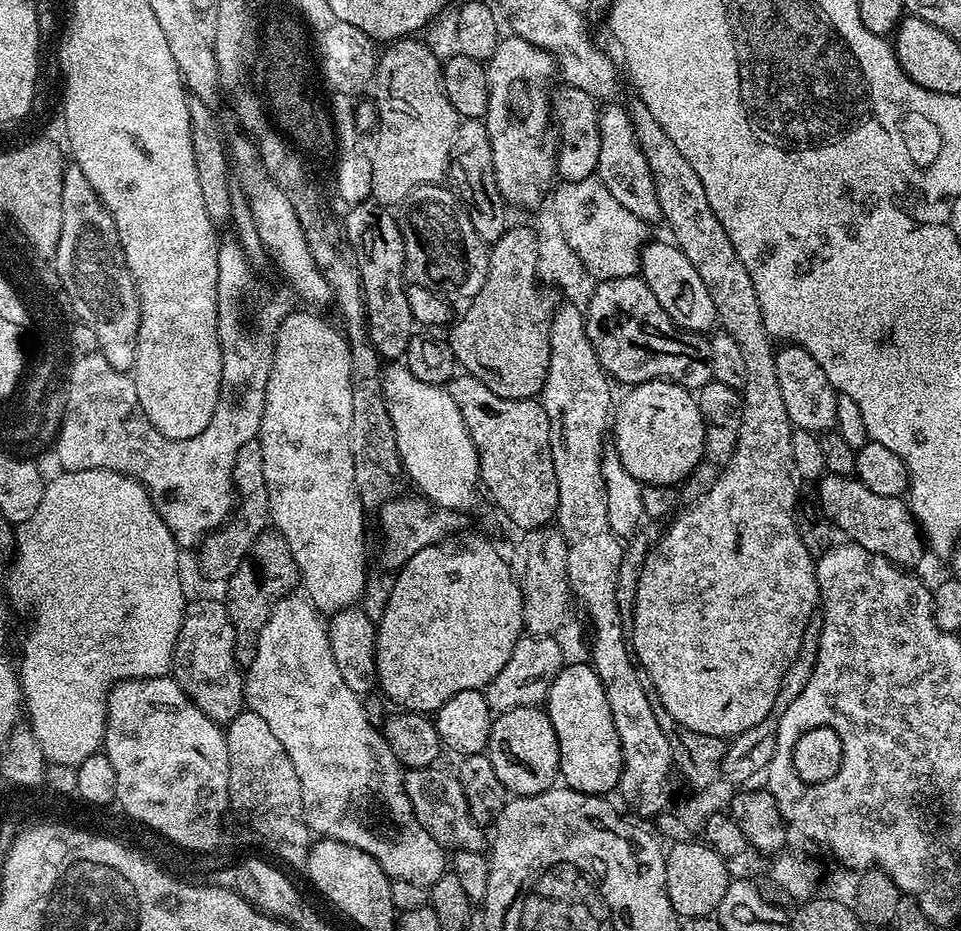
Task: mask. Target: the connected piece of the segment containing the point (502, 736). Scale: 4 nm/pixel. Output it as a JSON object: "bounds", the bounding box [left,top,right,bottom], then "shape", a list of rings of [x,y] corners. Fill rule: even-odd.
{"bounds":[486,706,560,797],"shape":[[[540,706],[515,708],[509,712],[499,713],[492,721],[486,755],[490,758],[490,766],[494,766],[502,786],[507,788],[513,797],[542,794],[547,788],[553,787],[560,776],[558,734],[554,734],[554,726],[550,722],[547,711]]]}

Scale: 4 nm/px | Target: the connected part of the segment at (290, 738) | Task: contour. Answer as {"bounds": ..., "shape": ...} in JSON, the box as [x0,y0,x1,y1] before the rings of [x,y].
{"bounds":[244,594,446,886],"shape":[[[289,594],[277,600],[268,621],[262,626],[258,654],[254,654],[254,662],[244,678],[247,707],[266,721],[274,738],[282,742],[282,750],[290,754],[290,762],[294,762],[302,786],[304,819],[311,831],[313,828],[320,832],[316,834],[323,834],[327,839],[341,840],[350,846],[358,846],[358,850],[366,850],[392,880],[405,879],[431,886],[446,871],[445,849],[418,822],[404,789],[402,766],[384,741],[381,729],[372,728],[360,701],[363,699],[342,682],[342,674],[338,674],[338,666],[334,666],[334,654],[330,654],[321,613],[303,595],[296,595]]]}

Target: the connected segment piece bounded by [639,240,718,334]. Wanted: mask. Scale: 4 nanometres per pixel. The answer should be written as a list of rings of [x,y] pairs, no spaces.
[[[656,240],[651,244],[651,242],[645,243],[640,250],[640,270],[639,275],[642,277],[644,283],[650,286],[650,290],[654,294],[654,298],[658,298],[658,306],[662,306],[662,310],[666,310],[666,314],[670,314],[670,318],[674,323],[680,328],[684,329],[685,332],[699,332],[701,334],[708,334],[717,327],[718,321],[716,318],[716,311],[714,310],[714,298],[710,298],[710,290],[706,290],[705,284],[702,283],[702,278],[698,274],[698,270],[694,270],[694,266],[690,266],[690,258],[686,258],[686,254],[682,254],[682,250],[676,247],[675,243],[667,242],[668,244],[663,244],[662,241]]]

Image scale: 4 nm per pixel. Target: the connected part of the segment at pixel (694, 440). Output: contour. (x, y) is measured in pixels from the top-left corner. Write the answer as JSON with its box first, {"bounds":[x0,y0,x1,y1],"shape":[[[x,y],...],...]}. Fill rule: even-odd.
{"bounds":[610,380,705,486],"shape":[[[647,380],[641,384],[633,384],[627,389],[628,392],[624,397],[619,397],[618,403],[614,408],[614,419],[610,424],[610,440],[612,440],[616,445],[614,445],[614,451],[616,452],[618,458],[621,459],[622,466],[630,472],[630,474],[636,480],[639,480],[641,485],[645,484],[667,484],[669,486],[679,485],[679,480],[684,480],[696,467],[700,464],[700,459],[703,461],[705,459],[705,436],[704,436],[704,419],[700,413],[700,405],[698,403],[697,397],[693,395],[691,391],[687,388],[683,388],[682,385],[674,383],[672,380]]]}

